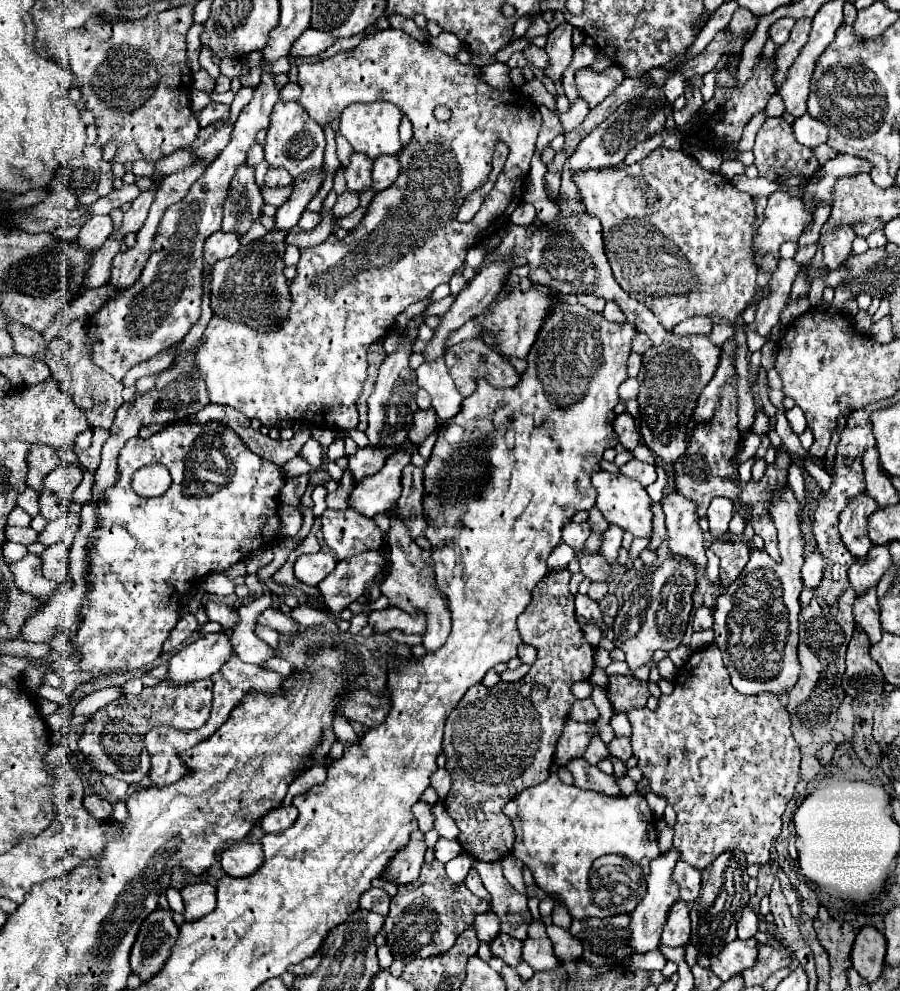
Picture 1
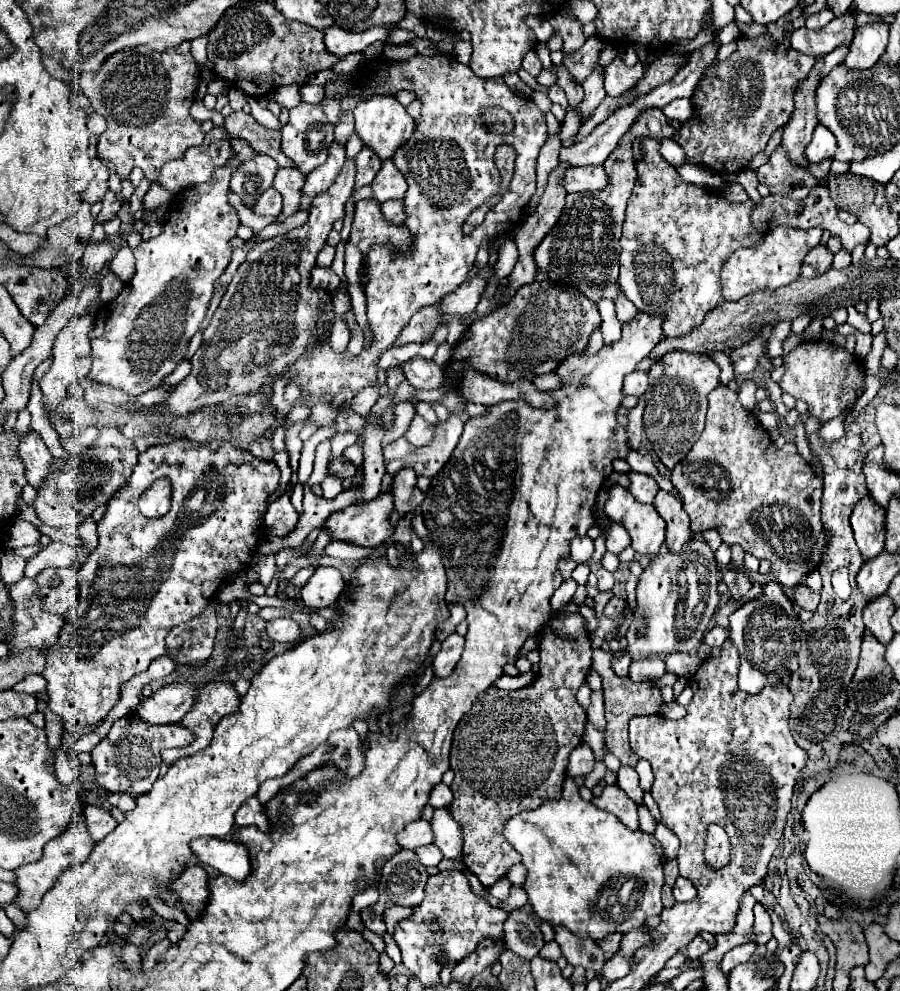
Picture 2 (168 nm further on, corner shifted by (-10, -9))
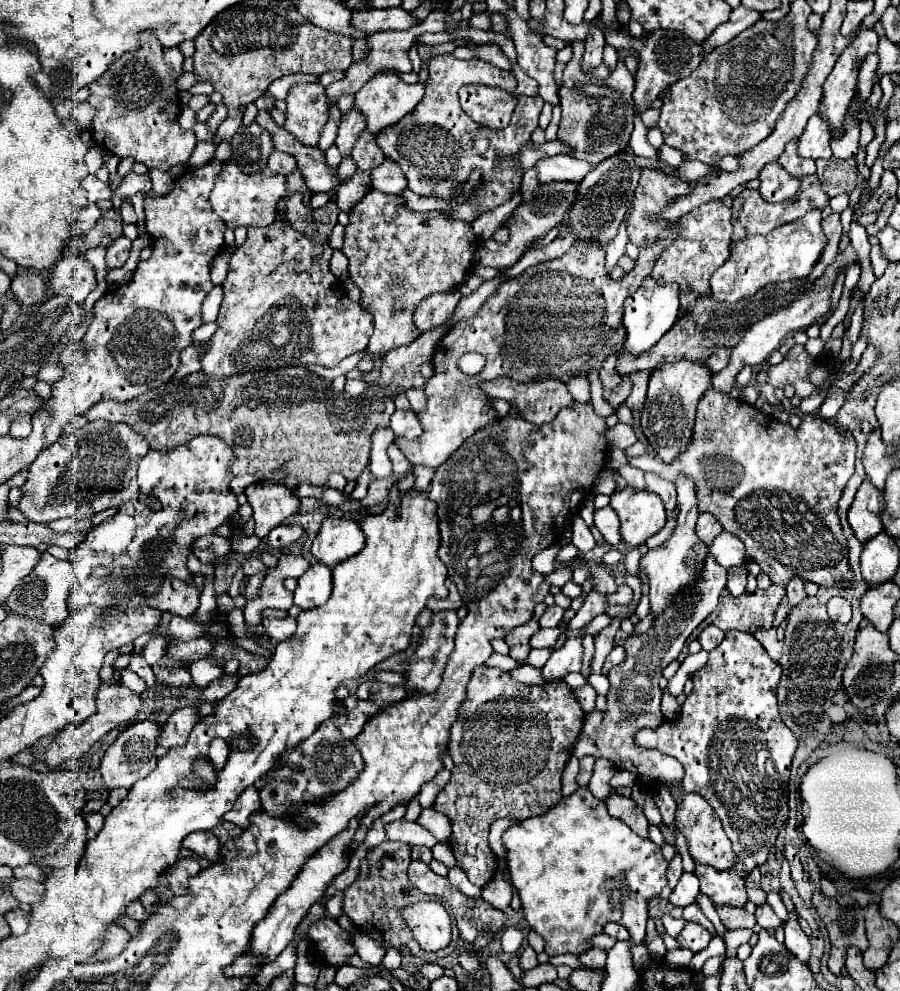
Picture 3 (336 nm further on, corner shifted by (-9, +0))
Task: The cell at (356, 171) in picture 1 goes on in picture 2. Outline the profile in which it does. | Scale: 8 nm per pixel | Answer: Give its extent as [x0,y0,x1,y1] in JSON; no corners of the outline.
[356,147,382,187]

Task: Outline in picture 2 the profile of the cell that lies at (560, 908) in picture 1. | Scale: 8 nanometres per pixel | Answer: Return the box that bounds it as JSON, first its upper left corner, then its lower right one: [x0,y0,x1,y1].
[554,927,604,973]

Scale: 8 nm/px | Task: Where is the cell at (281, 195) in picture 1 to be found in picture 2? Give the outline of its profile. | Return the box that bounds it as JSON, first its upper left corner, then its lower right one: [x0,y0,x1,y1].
[252,187,282,217]

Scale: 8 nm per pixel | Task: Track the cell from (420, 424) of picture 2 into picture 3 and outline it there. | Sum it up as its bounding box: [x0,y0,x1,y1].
[391,410,423,438]

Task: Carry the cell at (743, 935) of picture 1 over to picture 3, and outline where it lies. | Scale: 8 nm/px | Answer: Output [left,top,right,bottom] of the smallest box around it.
[755,904,781,930]

